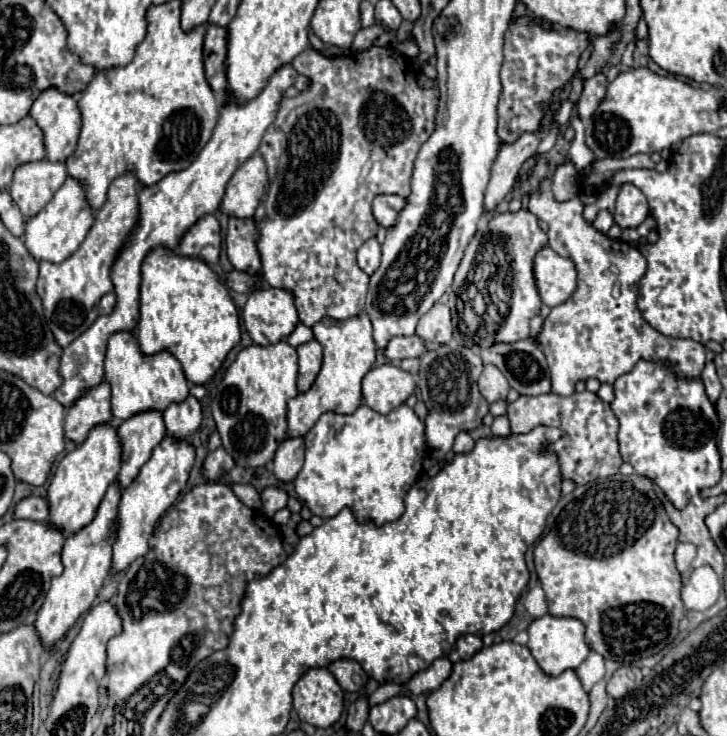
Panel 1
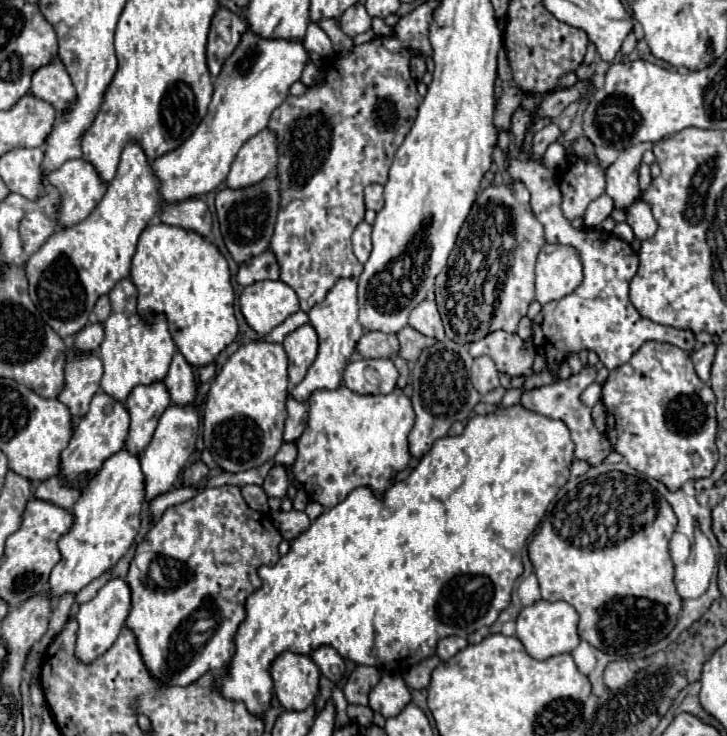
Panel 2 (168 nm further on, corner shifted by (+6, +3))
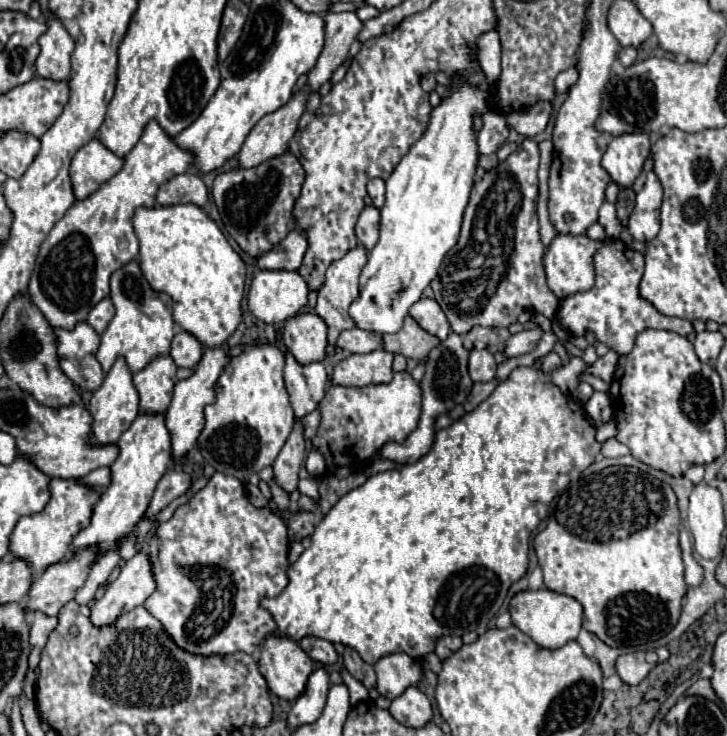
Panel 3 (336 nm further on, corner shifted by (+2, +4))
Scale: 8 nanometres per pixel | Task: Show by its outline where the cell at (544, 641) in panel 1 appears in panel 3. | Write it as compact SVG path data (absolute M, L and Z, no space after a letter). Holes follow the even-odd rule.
M548 588L540 590L522 590L510 600L510 616L512 624L518 626L524 634L528 634L538 646L556 650L564 646L568 640L574 640L582 628L582 606L576 598L552 592Z

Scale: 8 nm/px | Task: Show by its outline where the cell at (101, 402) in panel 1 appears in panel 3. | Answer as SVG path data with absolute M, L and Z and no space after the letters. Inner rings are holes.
M78 322L72 330L54 328L54 334L56 354L64 360L64 374L76 382L82 392L96 390L104 380L102 366L96 360L96 350L100 344L96 330L86 322Z

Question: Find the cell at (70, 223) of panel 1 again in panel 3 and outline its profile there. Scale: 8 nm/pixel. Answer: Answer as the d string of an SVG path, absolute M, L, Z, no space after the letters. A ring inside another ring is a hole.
M98 138L86 142L72 158L70 178L76 198L86 198L102 182L110 180L124 164L124 158L108 150Z

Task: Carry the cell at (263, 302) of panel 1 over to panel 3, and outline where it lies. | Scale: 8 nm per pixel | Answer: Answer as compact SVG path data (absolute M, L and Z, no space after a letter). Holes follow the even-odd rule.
M256 270L250 290L248 290L248 308L250 312L268 324L280 324L286 318L298 314L308 302L308 284L298 272L288 270Z

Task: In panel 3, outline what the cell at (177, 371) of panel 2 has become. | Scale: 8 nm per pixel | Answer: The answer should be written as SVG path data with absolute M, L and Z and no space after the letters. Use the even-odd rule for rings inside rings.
M178 330L172 340L170 356L174 358L176 366L180 368L194 368L194 362L202 358L202 344L198 338L186 330Z

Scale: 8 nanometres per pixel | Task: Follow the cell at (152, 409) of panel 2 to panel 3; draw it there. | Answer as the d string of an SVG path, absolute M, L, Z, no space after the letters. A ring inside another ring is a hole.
M166 354L166 356L156 356L152 362L148 362L140 372L134 374L134 386L140 394L140 408L144 412L164 412L170 406L170 398L174 392L174 384L178 382L176 376L176 364L174 360Z

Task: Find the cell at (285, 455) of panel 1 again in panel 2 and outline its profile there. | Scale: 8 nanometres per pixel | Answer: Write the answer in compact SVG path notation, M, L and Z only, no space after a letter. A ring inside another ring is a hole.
M288 395L288 419L286 419L286 427L284 427L284 441L286 443L296 443L298 437L302 435L304 427L306 427L306 407L308 403L298 403L296 399L292 399Z

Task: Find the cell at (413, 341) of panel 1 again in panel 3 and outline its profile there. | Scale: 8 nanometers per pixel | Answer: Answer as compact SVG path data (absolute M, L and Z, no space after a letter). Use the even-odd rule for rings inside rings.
M350 328L338 336L336 346L346 352L364 354L364 352L372 352L372 350L382 348L382 336L370 334L368 330L362 330L362 328Z

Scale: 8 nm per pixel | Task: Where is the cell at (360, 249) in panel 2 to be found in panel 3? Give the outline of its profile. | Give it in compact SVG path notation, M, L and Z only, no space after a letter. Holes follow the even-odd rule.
M366 206L358 218L356 224L356 236L366 250L374 248L374 242L378 242L380 234L380 210L376 206Z

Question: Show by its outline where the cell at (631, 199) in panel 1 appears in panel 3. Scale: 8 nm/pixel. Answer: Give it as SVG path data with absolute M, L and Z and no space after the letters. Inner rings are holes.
M620 134L614 136L602 156L602 166L608 170L616 184L632 186L640 174L644 160L650 154L648 134Z

